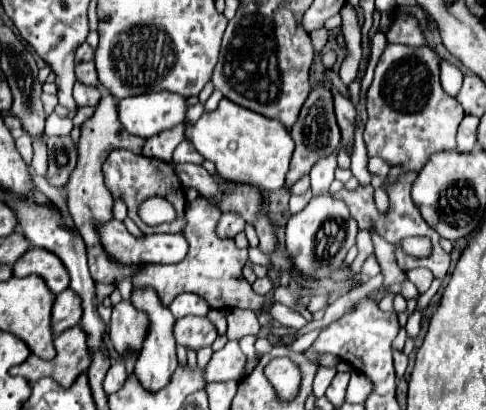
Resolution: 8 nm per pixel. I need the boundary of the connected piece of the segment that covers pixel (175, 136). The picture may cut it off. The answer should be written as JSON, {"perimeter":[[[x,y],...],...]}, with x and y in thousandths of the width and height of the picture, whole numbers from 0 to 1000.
{"perimeter":[[[377,300],[360,305],[360,315],[340,315],[335,324],[319,324],[319,334],[302,334],[290,378],[319,383],[331,393],[352,393],[352,378],[372,344],[377,344]]]}

